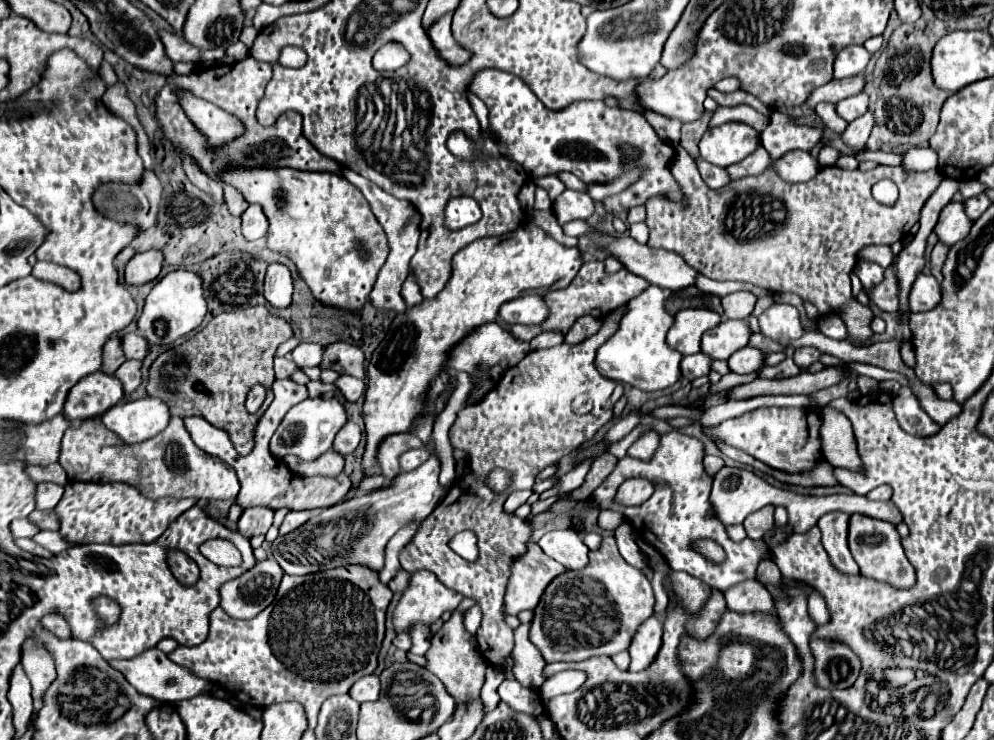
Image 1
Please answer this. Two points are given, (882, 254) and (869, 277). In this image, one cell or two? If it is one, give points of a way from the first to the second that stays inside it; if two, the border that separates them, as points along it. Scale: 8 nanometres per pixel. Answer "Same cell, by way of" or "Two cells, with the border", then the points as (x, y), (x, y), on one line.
Two cells, with the border (859, 260), (875, 262), (876, 264), (883, 266), (885, 269)

